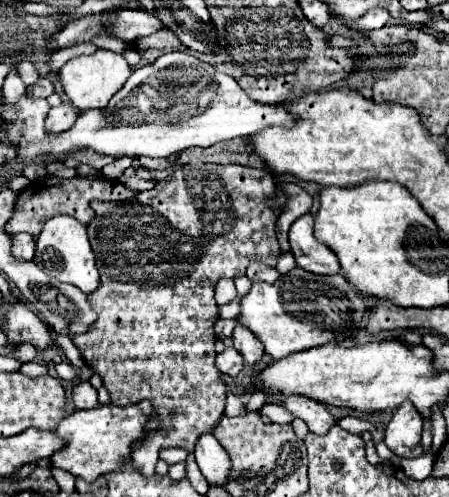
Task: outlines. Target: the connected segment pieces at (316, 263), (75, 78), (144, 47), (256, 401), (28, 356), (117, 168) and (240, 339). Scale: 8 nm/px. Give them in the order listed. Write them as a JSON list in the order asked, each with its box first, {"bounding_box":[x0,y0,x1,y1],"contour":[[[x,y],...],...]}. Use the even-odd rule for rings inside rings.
[{"bounding_box":[290,214,340,274],"contour":[[[310,214],[300,216],[290,226],[290,250],[296,258],[296,264],[314,274],[338,274],[340,264],[336,254],[328,246],[316,242],[312,236],[312,226],[314,220]]]},{"bounding_box":[58,48,132,112],"contour":[[[98,48],[94,54],[82,54],[82,56],[70,58],[58,72],[68,100],[82,112],[88,108],[106,108],[110,98],[124,86],[130,74],[132,74],[132,68],[124,60],[124,56],[104,48]]]},{"bounding_box":[132,28,188,62],"contour":[[[160,28],[150,36],[140,36],[132,42],[132,46],[142,56],[142,60],[148,60],[148,62],[154,62],[164,52],[170,52],[170,50],[188,50],[168,28]]]},{"bounding_box":[246,390,268,412],"contour":[[[260,390],[260,392],[254,392],[246,398],[246,408],[248,412],[254,412],[258,408],[262,408],[266,404],[266,398],[268,398],[268,392],[266,390]]]},{"bounding_box":[12,344,36,362],"contour":[[[20,344],[14,352],[12,352],[14,358],[18,358],[20,362],[30,362],[36,358],[36,348],[32,348],[30,344]]]},{"bounding_box":[102,158,132,178],"contour":[[[116,158],[112,164],[106,164],[102,172],[106,178],[120,178],[128,166],[132,166],[132,158]]]},{"bounding_box":[232,326,264,366],"contour":[[[236,326],[232,340],[234,340],[234,348],[244,356],[246,366],[254,366],[262,360],[264,356],[262,342],[252,332],[248,332],[244,326]]]}]

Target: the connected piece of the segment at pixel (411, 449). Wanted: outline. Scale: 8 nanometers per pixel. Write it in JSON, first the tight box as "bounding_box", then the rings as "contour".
{"bounding_box":[384,402,422,458],"contour":[[[404,402],[398,410],[392,412],[392,420],[386,426],[384,442],[392,454],[398,458],[416,458],[422,454],[420,436],[422,436],[422,416],[412,406],[412,402]]]}

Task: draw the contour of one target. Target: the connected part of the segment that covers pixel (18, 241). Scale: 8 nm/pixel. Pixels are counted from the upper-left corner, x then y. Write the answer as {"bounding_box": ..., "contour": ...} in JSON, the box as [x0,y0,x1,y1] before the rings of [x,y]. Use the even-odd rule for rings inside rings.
{"bounding_box":[12,234,34,260],"contour":[[[14,234],[12,236],[12,256],[20,260],[32,260],[34,256],[34,236]]]}

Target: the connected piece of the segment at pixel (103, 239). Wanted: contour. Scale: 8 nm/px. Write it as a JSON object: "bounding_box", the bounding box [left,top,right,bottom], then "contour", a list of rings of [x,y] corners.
{"bounding_box":[70,162,280,478],"contour":[[[198,162],[198,164],[178,166],[168,180],[156,182],[156,186],[152,190],[142,190],[128,202],[92,202],[96,218],[88,224],[88,236],[90,236],[92,250],[96,254],[96,266],[100,270],[102,284],[98,286],[98,290],[88,294],[88,302],[90,302],[92,310],[98,314],[98,320],[88,328],[86,334],[74,334],[70,338],[78,346],[78,350],[82,352],[82,358],[86,360],[86,364],[94,372],[98,372],[102,376],[104,388],[108,390],[112,404],[126,406],[126,404],[138,404],[142,400],[152,402],[152,408],[154,408],[156,416],[150,418],[150,422],[148,422],[150,434],[146,434],[144,438],[140,438],[140,440],[136,440],[132,444],[134,466],[148,478],[154,474],[160,448],[180,446],[180,448],[192,452],[198,436],[202,432],[206,432],[206,430],[212,430],[218,424],[218,420],[224,416],[226,384],[222,382],[222,374],[214,366],[214,356],[216,356],[216,352],[214,352],[214,340],[216,340],[214,322],[218,320],[218,306],[214,302],[214,286],[218,284],[220,278],[244,276],[248,262],[254,260],[254,258],[266,262],[268,266],[276,266],[280,244],[278,244],[278,238],[274,234],[274,226],[276,226],[278,216],[274,212],[274,206],[270,206],[270,202],[276,198],[274,190],[276,190],[274,176],[270,172],[266,172],[266,170],[248,168],[248,166],[236,166],[236,164],[220,166],[220,164],[202,164],[202,162]]]}

